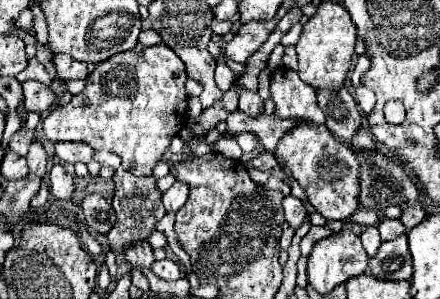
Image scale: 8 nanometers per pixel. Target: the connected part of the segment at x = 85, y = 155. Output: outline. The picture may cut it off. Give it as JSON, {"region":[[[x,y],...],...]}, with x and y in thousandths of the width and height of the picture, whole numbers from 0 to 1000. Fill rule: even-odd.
{"region":[[[127,482],[127,522],[141,542],[205,542],[214,528],[214,495],[200,495],[200,482]]]}

